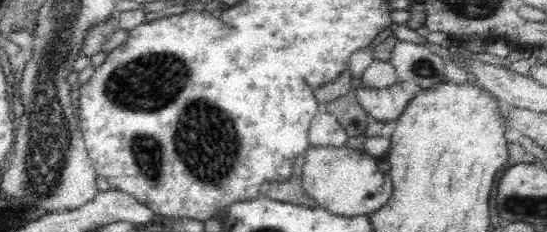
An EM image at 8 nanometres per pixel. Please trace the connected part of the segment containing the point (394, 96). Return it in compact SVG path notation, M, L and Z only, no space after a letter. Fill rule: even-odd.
M358 83L353 86L353 90L357 101L361 103L369 118L381 120L383 123L396 121L405 106L409 104L409 100L416 95L403 90L400 83L381 90L365 88Z

